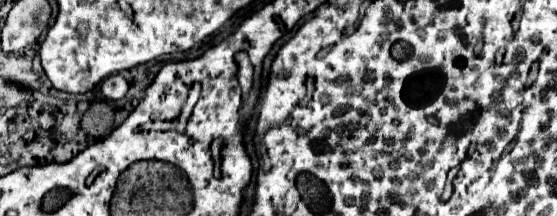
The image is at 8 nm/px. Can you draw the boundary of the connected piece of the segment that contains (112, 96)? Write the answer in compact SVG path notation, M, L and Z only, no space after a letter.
M114 74L114 76L108 76L102 80L100 90L108 100L120 100L128 92L128 82L122 74Z

